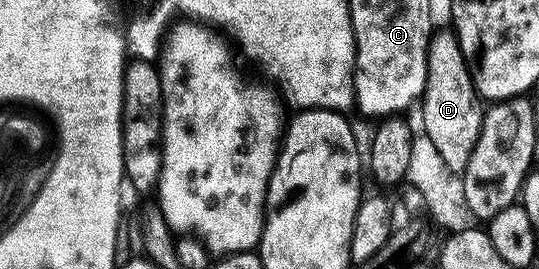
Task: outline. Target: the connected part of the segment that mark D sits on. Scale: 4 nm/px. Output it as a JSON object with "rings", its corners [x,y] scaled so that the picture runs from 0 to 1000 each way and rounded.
{"rings":[[[811,112],[801,134],[801,164],[794,171],[785,383],[783,476],[796,502],[833,632],[857,643],[879,569],[879,546],[887,539],[900,401],[891,357],[883,349],[883,323],[876,309],[876,279],[868,268],[868,234],[861,223],[853,160],[837,112]]]}

